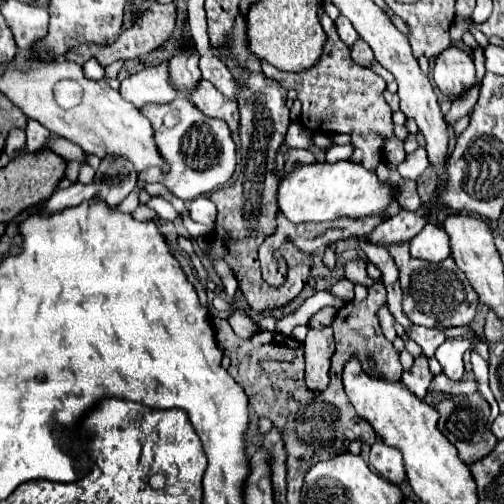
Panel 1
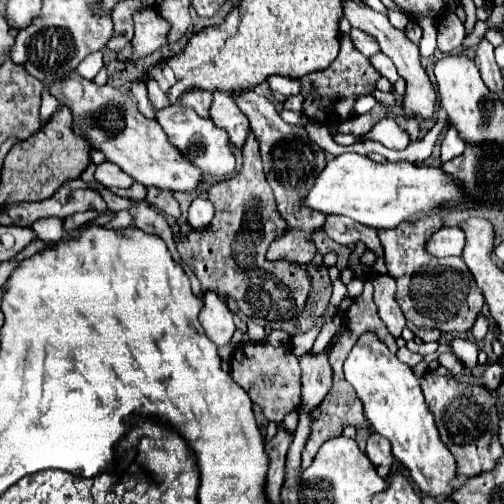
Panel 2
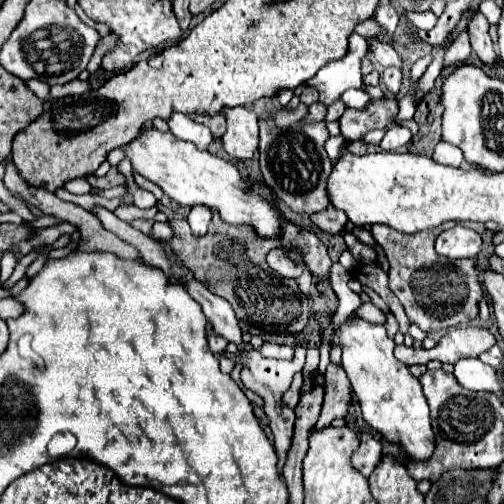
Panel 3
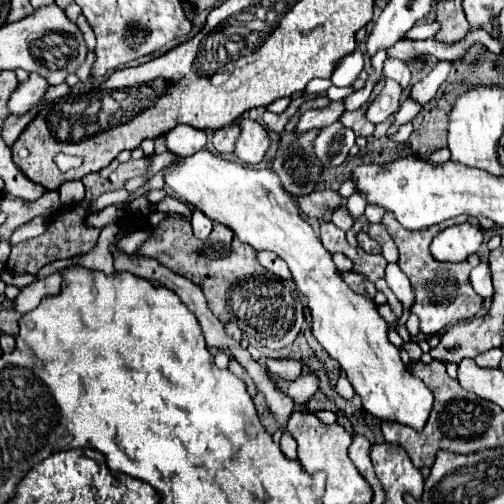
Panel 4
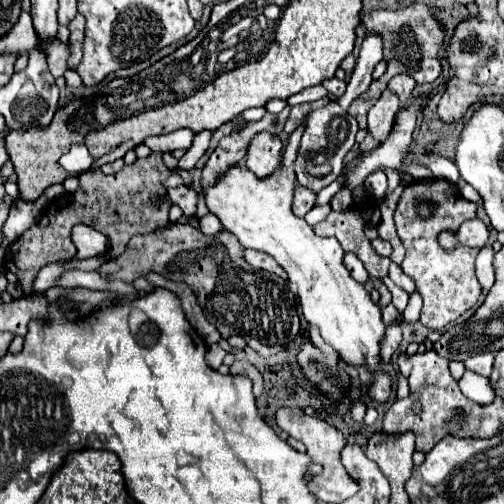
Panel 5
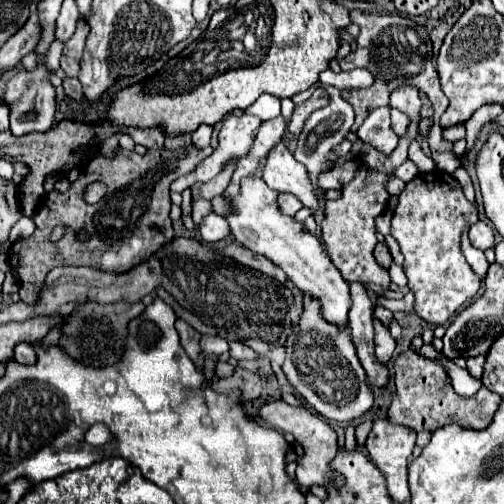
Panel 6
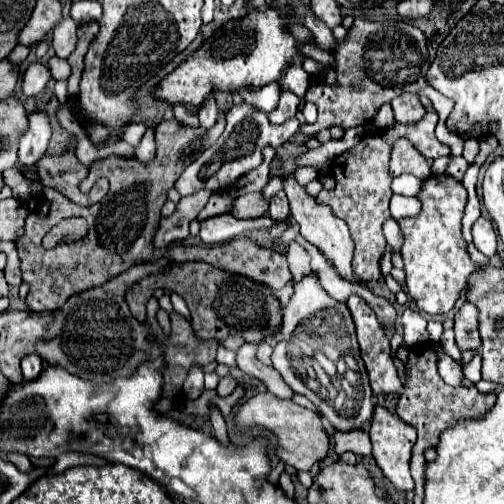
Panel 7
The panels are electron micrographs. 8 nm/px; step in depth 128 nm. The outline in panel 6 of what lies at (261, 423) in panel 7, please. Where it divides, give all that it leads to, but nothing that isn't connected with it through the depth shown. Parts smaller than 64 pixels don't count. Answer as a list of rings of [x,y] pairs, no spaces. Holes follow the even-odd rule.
[[[274,400],[274,402],[268,402],[268,404],[260,406],[258,416],[262,420],[266,420],[270,426],[276,426],[276,430],[292,434],[296,438],[296,442],[302,446],[304,454],[296,460],[296,464],[298,464],[298,468],[296,468],[296,482],[302,488],[312,488],[314,484],[328,488],[326,476],[332,474],[330,462],[336,456],[336,452],[338,452],[336,432],[320,416],[316,416],[310,408],[306,408],[306,406],[302,406],[302,408],[288,406],[284,400]]]

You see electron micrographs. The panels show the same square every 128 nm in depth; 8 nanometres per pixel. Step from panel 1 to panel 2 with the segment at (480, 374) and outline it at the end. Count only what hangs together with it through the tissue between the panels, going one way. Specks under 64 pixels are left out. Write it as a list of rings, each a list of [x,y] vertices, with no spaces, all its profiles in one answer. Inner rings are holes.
[[[480,314],[478,320],[476,320],[476,324],[474,324],[474,328],[472,328],[472,336],[474,336],[474,340],[482,342],[482,338],[488,334],[488,330],[490,330],[490,322],[488,322],[488,318],[486,318],[484,314]]]

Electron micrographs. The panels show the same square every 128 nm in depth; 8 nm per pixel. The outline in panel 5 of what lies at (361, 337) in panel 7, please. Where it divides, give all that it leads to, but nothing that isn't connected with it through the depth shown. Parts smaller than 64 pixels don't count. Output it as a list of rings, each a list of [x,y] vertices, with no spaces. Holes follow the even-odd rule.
[[[346,254],[344,256],[344,264],[348,266],[348,270],[350,270],[350,274],[352,274],[354,280],[358,280],[360,284],[366,284],[368,282],[368,272],[366,272],[364,264],[354,254]]]

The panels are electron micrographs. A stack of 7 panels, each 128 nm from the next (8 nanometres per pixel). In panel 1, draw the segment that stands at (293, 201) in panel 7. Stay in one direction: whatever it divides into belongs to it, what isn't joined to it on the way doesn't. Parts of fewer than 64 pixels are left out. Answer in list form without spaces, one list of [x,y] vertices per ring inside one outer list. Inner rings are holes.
[[[202,80],[198,84],[198,88],[192,92],[190,100],[196,104],[196,108],[200,112],[204,112],[206,116],[214,116],[214,118],[224,120],[232,132],[238,132],[238,128],[240,128],[238,104],[228,100],[226,96],[222,96],[222,92],[218,92],[214,88],[214,84]]]

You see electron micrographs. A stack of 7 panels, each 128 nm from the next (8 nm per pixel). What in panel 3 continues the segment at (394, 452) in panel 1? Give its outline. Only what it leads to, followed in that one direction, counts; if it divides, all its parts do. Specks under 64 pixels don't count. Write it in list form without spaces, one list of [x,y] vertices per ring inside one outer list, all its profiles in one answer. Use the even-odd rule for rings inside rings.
[[[362,432],[360,434],[360,446],[352,454],[352,466],[364,478],[368,478],[372,474],[372,470],[378,466],[380,458],[382,458],[382,444],[380,444],[380,440],[376,440],[370,432]]]

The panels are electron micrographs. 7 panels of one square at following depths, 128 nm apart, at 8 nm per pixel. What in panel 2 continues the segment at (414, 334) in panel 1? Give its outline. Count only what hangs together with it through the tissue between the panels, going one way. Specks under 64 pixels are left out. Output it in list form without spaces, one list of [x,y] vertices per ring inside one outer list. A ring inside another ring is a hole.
[[[408,324],[408,328],[422,340],[422,342],[434,342],[440,338],[438,330],[428,330],[428,328],[416,328],[414,324]]]

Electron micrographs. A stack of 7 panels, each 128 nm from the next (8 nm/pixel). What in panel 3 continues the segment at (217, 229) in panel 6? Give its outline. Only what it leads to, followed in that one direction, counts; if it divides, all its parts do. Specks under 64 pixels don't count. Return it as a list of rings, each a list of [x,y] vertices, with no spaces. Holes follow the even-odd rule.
[[[194,206],[188,214],[188,224],[192,228],[194,236],[204,236],[210,222],[210,210],[204,206]]]

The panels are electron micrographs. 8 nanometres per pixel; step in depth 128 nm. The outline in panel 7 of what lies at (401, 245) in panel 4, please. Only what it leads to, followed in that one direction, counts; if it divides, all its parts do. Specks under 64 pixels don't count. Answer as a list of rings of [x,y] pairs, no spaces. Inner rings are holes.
[[[440,174],[430,176],[424,190],[418,194],[422,202],[422,212],[414,218],[398,220],[404,232],[404,272],[406,288],[414,304],[426,314],[444,314],[450,312],[460,296],[466,290],[470,274],[476,270],[476,264],[466,252],[466,242],[462,238],[462,216],[466,206],[466,190],[452,176]]]

